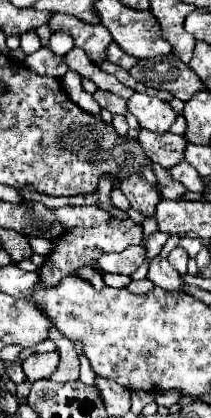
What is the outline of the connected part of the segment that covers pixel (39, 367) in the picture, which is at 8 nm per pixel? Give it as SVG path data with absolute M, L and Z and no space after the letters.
M58 351L42 353L42 355L30 355L30 357L22 363L22 369L24 369L28 381L34 383L34 381L38 381L38 379L50 377L50 375L56 371L58 361L60 361L60 353L58 353Z

